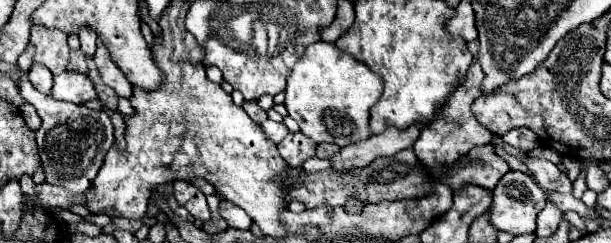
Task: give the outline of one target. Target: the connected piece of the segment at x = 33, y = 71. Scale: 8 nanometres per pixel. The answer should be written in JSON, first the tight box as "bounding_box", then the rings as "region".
{"bounding_box":[28,63,52,93],"region":[[[34,63],[30,67],[30,73],[28,73],[32,85],[42,91],[42,93],[48,93],[52,89],[52,73],[48,71],[48,67],[44,67],[42,63]]]}

